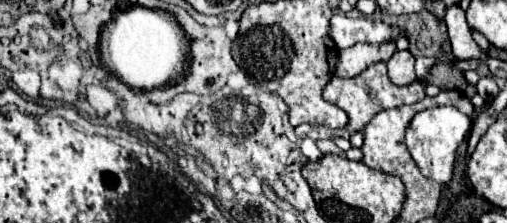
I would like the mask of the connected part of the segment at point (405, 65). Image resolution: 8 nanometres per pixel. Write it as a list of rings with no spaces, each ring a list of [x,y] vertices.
[[[396,51],[388,61],[388,75],[394,85],[410,85],[418,77],[414,73],[414,55],[410,51]]]

